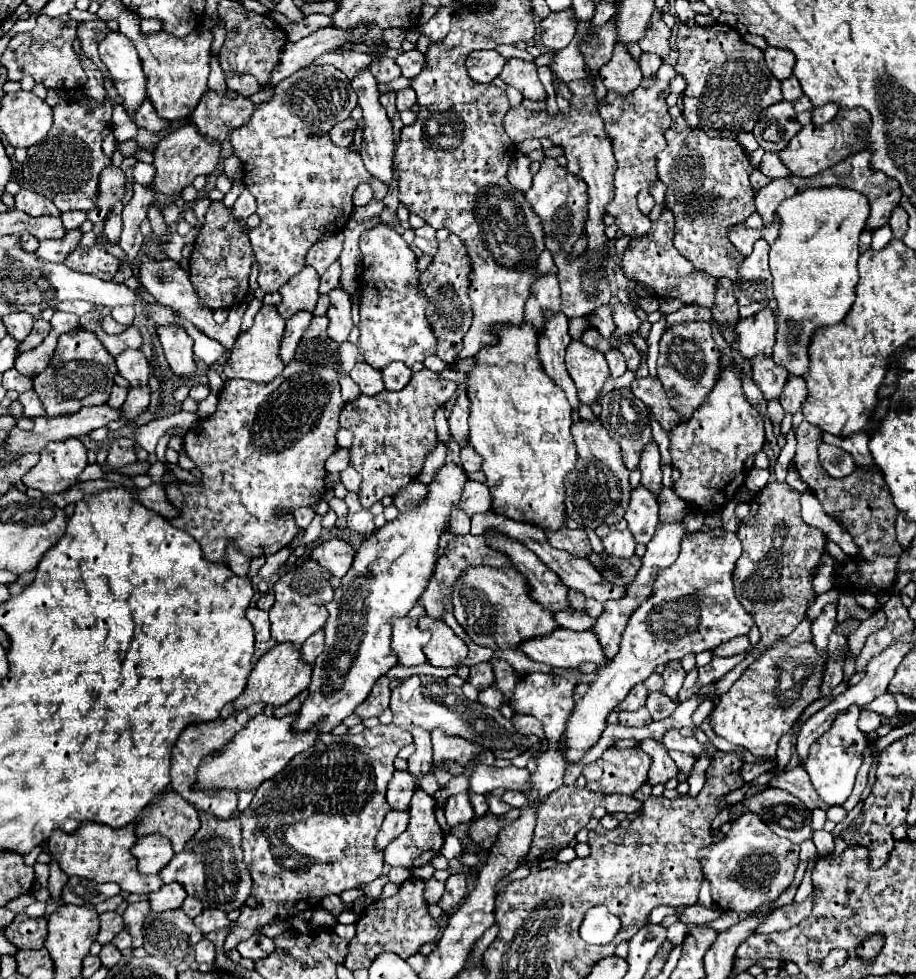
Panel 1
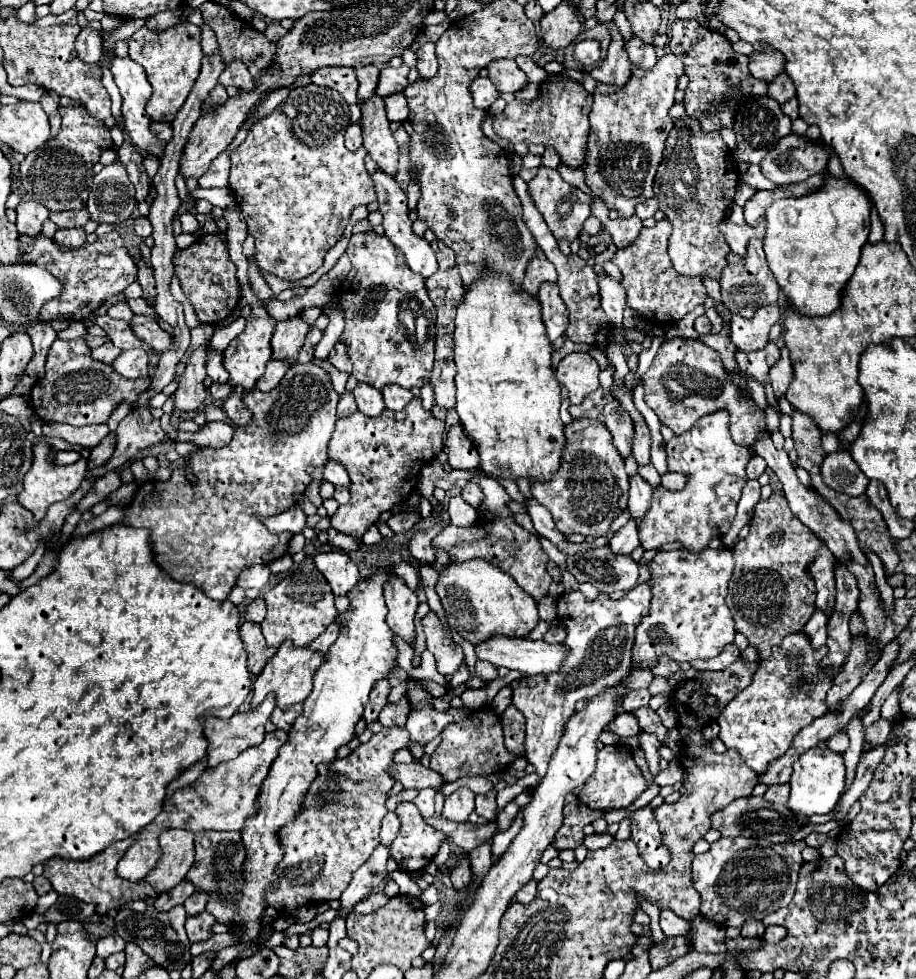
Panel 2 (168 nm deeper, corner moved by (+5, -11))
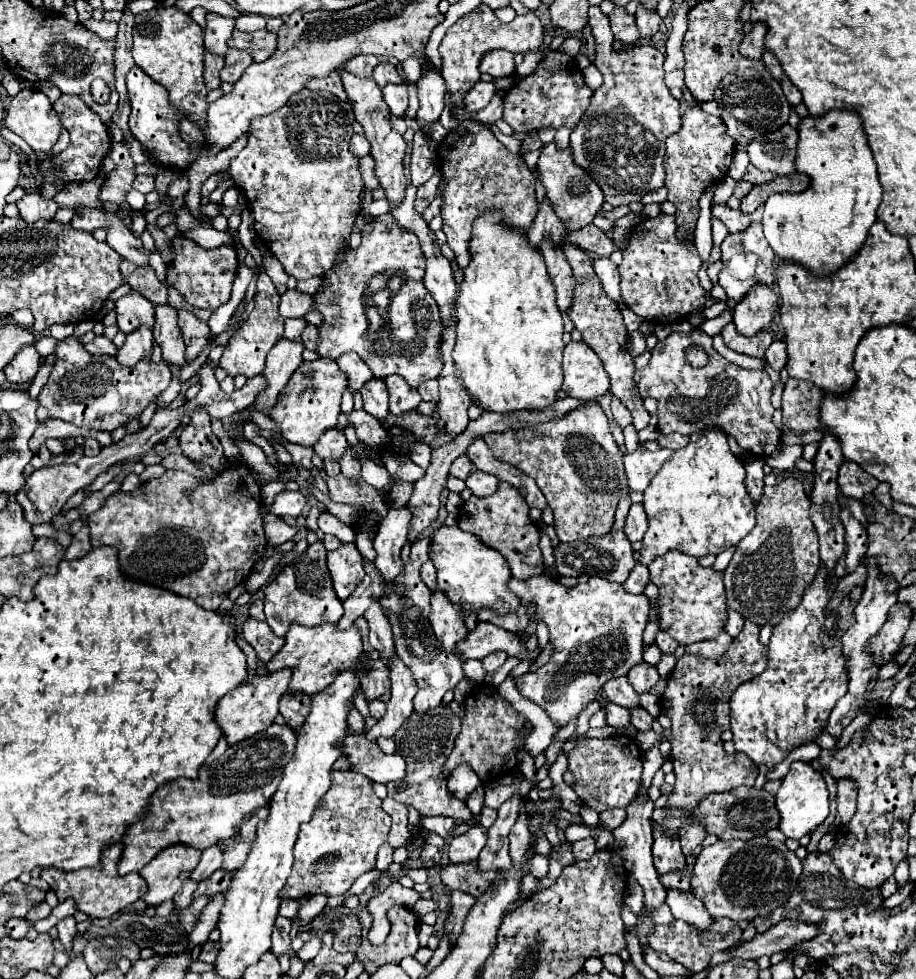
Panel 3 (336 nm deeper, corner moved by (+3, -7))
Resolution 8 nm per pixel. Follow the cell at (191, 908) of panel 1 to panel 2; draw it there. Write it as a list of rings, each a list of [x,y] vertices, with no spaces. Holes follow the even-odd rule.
[[[200,891],[200,893],[192,893],[184,901],[184,907],[186,907],[186,913],[188,915],[196,915],[196,913],[202,913],[206,909],[206,903],[208,903],[208,895]]]

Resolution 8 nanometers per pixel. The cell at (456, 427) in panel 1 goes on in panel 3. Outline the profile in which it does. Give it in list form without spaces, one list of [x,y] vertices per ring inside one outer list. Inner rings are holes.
[[[460,455],[452,461],[452,467],[450,467],[450,475],[458,477],[458,479],[466,479],[474,469],[474,463],[470,461],[468,455]]]

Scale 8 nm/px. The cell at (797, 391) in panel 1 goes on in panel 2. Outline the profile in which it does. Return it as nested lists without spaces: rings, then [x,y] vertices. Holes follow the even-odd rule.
[[[782,347],[780,359],[774,363],[774,367],[770,367],[770,383],[774,387],[776,397],[782,397],[786,393],[790,381],[792,381],[792,365],[790,365],[790,357],[788,357],[788,349]]]

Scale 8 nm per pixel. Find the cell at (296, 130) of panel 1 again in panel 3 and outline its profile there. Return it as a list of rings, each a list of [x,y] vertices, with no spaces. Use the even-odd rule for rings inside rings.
[[[302,89],[302,93],[294,93],[278,113],[252,121],[248,145],[230,163],[228,173],[234,179],[234,185],[244,193],[246,207],[254,213],[256,237],[284,265],[284,271],[296,279],[324,275],[332,267],[338,249],[350,237],[354,219],[360,215],[364,181],[358,157],[348,149],[354,133],[352,123],[354,113],[348,101],[326,91]]]

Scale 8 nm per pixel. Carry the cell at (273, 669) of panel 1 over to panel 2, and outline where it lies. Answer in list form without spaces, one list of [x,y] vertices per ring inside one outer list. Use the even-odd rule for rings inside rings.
[[[286,639],[280,647],[278,653],[266,663],[258,679],[254,681],[254,697],[252,697],[252,709],[258,707],[268,693],[276,695],[276,705],[280,709],[288,709],[294,703],[302,703],[310,691],[312,691],[312,677],[318,671],[318,667],[326,661],[326,655],[320,651],[312,651],[310,647],[294,647],[290,639]]]

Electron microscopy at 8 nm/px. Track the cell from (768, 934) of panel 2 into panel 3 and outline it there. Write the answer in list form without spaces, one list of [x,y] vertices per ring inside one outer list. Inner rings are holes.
[[[780,921],[766,929],[766,933],[758,933],[752,941],[742,943],[736,949],[730,949],[732,959],[760,959],[762,955],[774,955],[778,951],[786,951],[806,939],[812,939],[818,933],[814,925],[802,921]]]

